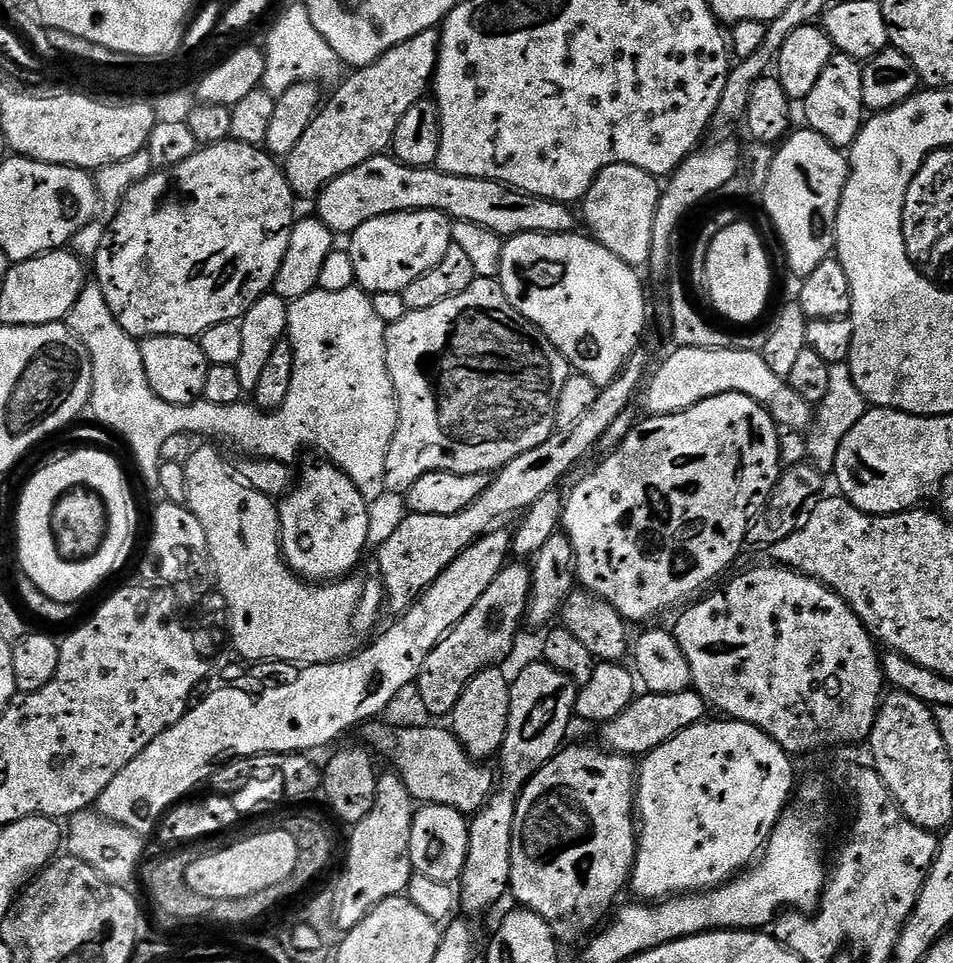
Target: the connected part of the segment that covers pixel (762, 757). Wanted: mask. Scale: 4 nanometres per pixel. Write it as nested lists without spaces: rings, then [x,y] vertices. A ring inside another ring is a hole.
[[[716,718],[720,720],[709,719],[707,722],[701,722],[690,726],[686,730],[682,730],[678,734],[674,734],[674,738],[670,738],[666,742],[662,742],[662,746],[658,746],[653,752],[649,752],[647,756],[643,757],[638,764],[638,775],[636,777],[636,810],[638,813],[638,843],[636,846],[636,861],[632,867],[632,875],[630,877],[630,892],[633,892],[633,897],[639,898],[644,902],[663,902],[665,900],[671,900],[677,896],[686,896],[694,892],[707,892],[709,890],[715,890],[722,884],[728,883],[733,876],[740,875],[745,871],[763,853],[768,840],[772,837],[772,831],[776,829],[776,824],[780,821],[780,816],[784,812],[784,809],[788,807],[790,801],[794,796],[794,785],[797,783],[796,776],[792,773],[792,760],[793,757],[782,746],[778,746],[778,742],[774,742],[772,736],[767,736],[762,730],[758,730],[754,726],[750,726],[746,722],[741,720],[734,720],[731,718]]]

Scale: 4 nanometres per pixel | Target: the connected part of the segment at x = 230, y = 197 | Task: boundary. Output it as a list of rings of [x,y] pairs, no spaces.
[[[226,139],[217,144],[201,147],[186,162],[178,162],[178,166],[168,170],[153,171],[138,186],[134,186],[120,203],[104,233],[104,241],[94,257],[96,264],[95,283],[99,284],[102,294],[106,294],[106,302],[121,324],[126,334],[137,338],[150,336],[190,336],[199,338],[210,326],[218,326],[218,322],[227,320],[239,321],[241,316],[258,302],[258,298],[272,292],[272,283],[276,281],[278,270],[282,266],[282,258],[286,258],[286,246],[290,246],[292,226],[297,219],[297,197],[292,191],[285,169],[276,164],[277,161],[263,147],[254,144],[243,144],[234,139]]]

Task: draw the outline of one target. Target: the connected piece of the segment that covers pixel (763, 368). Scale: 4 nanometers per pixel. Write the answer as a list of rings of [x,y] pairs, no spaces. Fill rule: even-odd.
[[[677,347],[675,351],[660,365],[657,363],[654,371],[647,377],[642,400],[644,396],[644,408],[648,416],[681,412],[706,398],[733,392],[746,394],[746,398],[754,398],[754,402],[761,404],[781,429],[793,428],[794,431],[803,433],[813,423],[813,405],[804,401],[790,387],[785,377],[774,374],[774,370],[766,366],[766,358],[760,352],[751,352],[745,348],[702,350],[682,347]]]

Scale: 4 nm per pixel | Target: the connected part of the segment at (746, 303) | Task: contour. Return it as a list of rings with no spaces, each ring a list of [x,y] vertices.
[[[744,222],[726,226],[706,254],[706,270],[702,281],[708,287],[712,304],[728,320],[736,324],[752,324],[768,308],[768,295],[772,292],[772,264],[764,249],[764,240]]]

